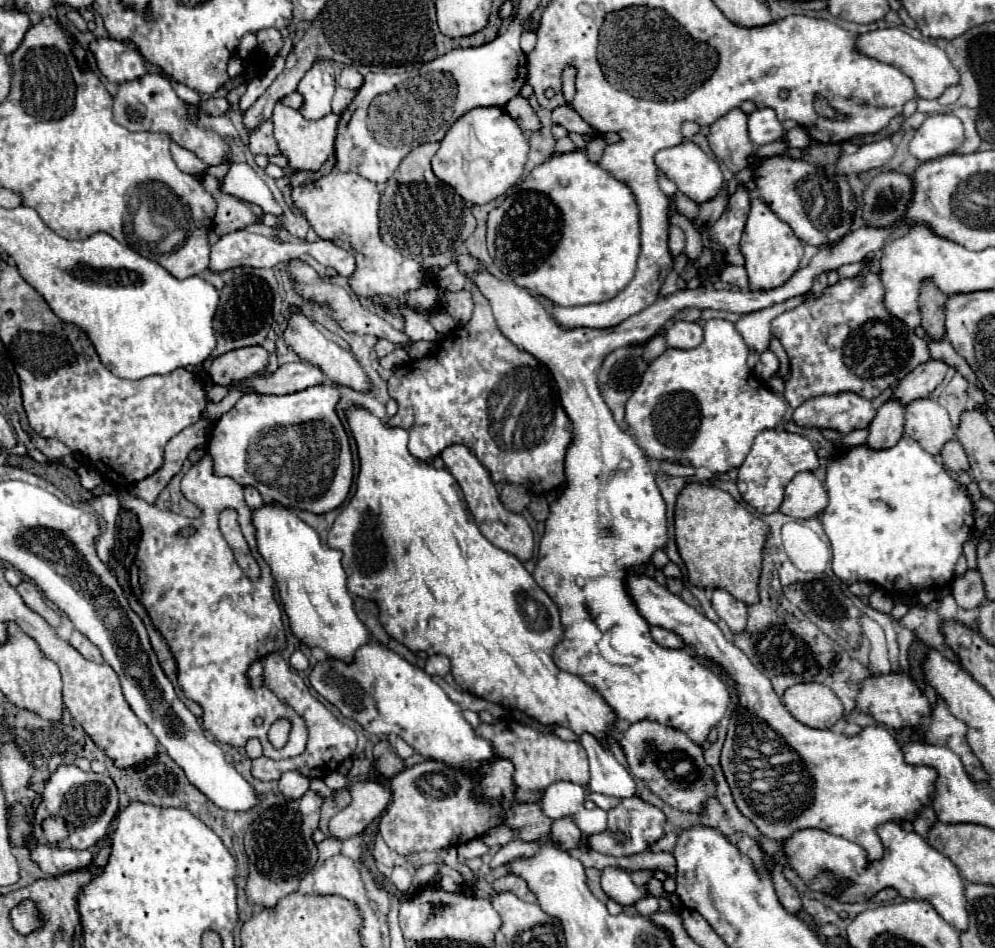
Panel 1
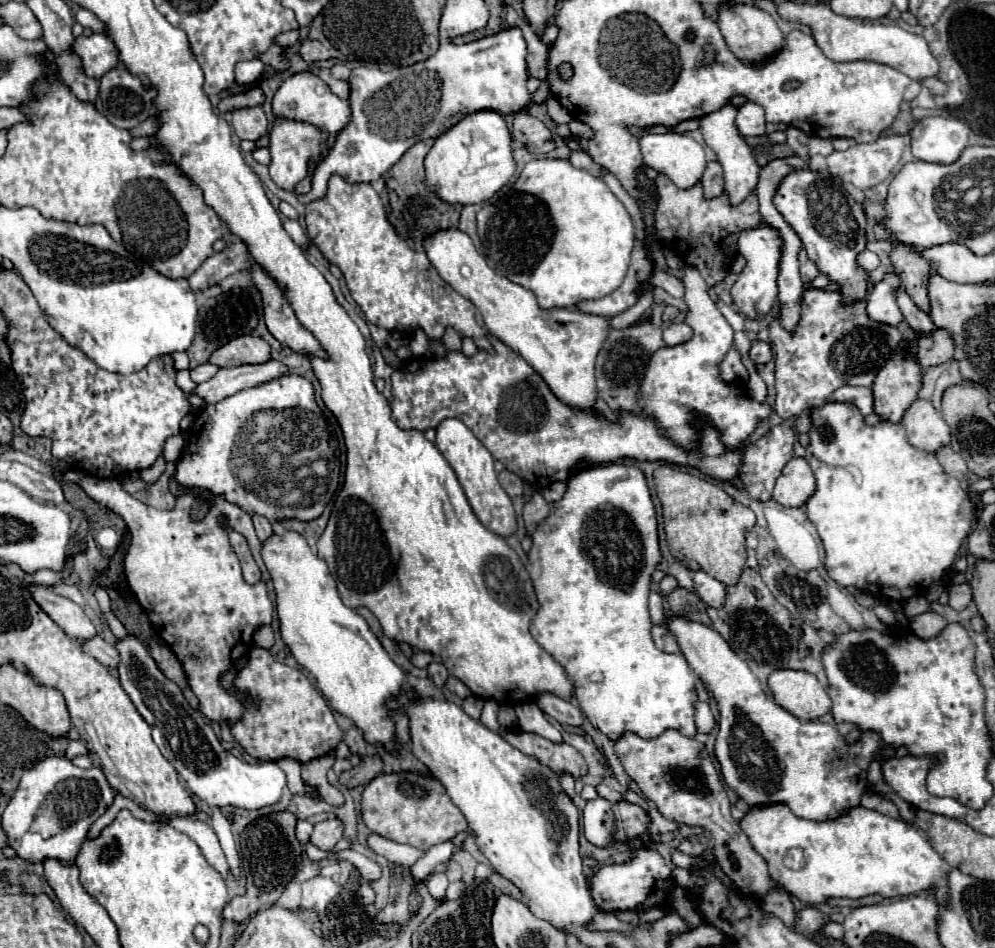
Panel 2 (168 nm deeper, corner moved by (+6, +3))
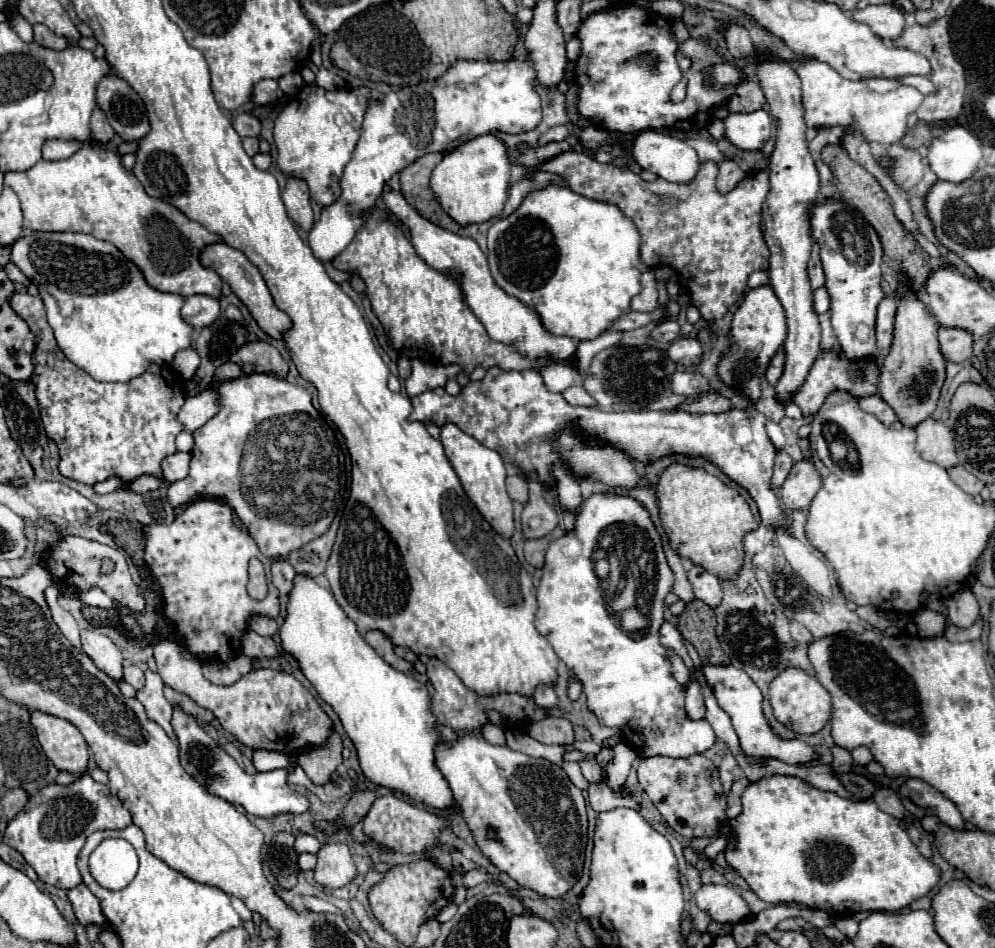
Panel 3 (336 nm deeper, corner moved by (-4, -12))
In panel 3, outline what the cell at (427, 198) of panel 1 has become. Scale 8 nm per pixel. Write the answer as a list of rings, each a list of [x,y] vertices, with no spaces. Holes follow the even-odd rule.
[[[428,153],[428,155],[416,159],[416,163],[408,165],[400,173],[400,191],[402,191],[404,199],[422,217],[436,223],[438,227],[444,227],[444,229],[448,229],[452,233],[462,235],[464,229],[442,211],[440,203],[436,201],[436,197],[434,197],[434,193],[430,189],[430,173],[440,161],[442,161],[440,153]]]

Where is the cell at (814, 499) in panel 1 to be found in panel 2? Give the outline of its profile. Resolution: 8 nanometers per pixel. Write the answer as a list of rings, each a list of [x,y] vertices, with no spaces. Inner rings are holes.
[[[792,458],[782,468],[782,474],[776,480],[772,498],[782,506],[798,508],[814,494],[814,490],[816,490],[816,480],[808,462],[804,458]]]

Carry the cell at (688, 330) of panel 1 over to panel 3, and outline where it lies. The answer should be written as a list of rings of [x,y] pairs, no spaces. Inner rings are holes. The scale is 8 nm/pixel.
[[[682,337],[682,339],[676,339],[670,343],[670,349],[668,349],[668,357],[674,361],[674,363],[680,363],[684,367],[692,367],[692,365],[698,365],[700,359],[702,359],[702,345],[692,339],[692,337]]]

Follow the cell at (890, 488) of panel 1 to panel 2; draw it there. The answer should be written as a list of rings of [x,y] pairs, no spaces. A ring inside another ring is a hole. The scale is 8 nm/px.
[[[826,402],[824,406],[810,410],[810,420],[812,420],[812,426],[810,426],[810,432],[808,432],[810,444],[806,448],[806,460],[812,466],[814,476],[816,476],[816,492],[806,500],[804,510],[806,510],[808,520],[816,526],[818,536],[824,544],[828,576],[832,580],[836,580],[840,586],[846,586],[846,588],[854,586],[854,588],[858,588],[862,592],[868,592],[872,596],[878,596],[878,598],[890,598],[890,600],[900,600],[902,598],[902,600],[906,600],[906,598],[912,598],[912,596],[926,594],[928,586],[938,582],[944,576],[944,572],[952,566],[964,538],[968,538],[968,534],[972,532],[974,506],[972,506],[968,494],[962,490],[960,482],[954,476],[944,472],[944,468],[938,464],[934,454],[918,450],[918,448],[908,444],[906,430],[902,428],[902,424],[892,424],[892,422],[880,420],[878,424],[868,426],[864,422],[864,416],[858,412],[858,408],[854,408],[852,404],[842,404],[842,402]]]

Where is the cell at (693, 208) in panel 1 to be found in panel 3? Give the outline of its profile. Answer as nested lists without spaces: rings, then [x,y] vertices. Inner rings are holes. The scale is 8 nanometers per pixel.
[[[578,151],[560,153],[542,161],[538,167],[566,177],[572,191],[584,197],[616,203],[620,211],[634,221],[644,239],[640,247],[642,263],[648,267],[670,265],[680,271],[682,283],[690,289],[692,303],[706,321],[724,317],[744,295],[750,273],[768,271],[770,249],[762,235],[762,203],[770,189],[768,171],[748,175],[734,191],[720,195],[714,187],[718,173],[716,163],[702,163],[696,179],[686,185],[664,179],[648,183],[632,171],[612,167],[610,163],[600,165],[594,157]]]

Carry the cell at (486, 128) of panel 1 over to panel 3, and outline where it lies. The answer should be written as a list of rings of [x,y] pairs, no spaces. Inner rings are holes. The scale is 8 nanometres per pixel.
[[[480,135],[444,155],[444,159],[434,167],[430,189],[436,193],[442,209],[460,225],[484,223],[492,217],[498,217],[508,199],[510,187],[510,169],[508,147],[494,135]]]

